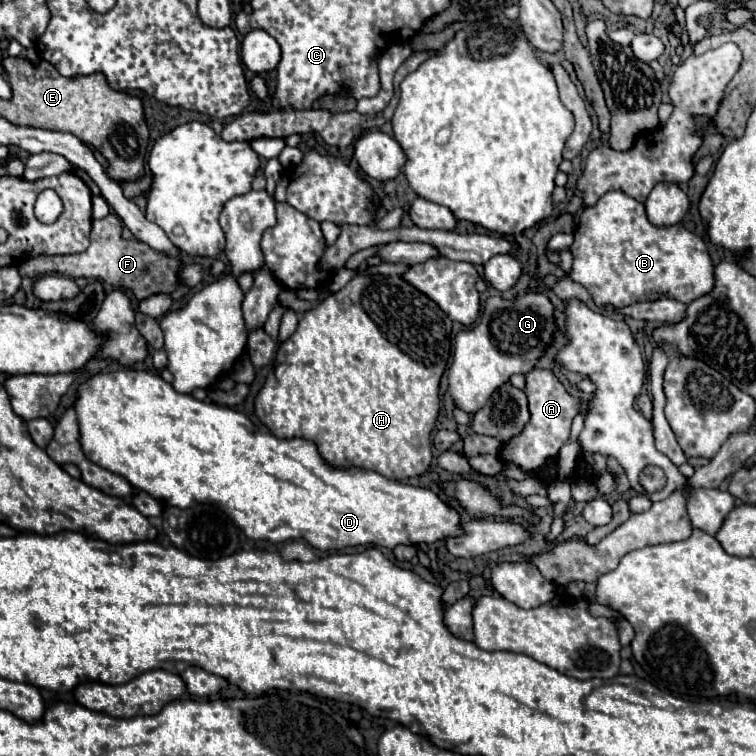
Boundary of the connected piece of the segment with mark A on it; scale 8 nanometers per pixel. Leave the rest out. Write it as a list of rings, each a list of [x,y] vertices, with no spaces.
[[[535,368],[535,370],[527,372],[525,378],[527,378],[527,384],[525,384],[523,392],[527,394],[531,416],[529,416],[529,422],[525,424],[525,428],[501,446],[499,458],[505,464],[515,464],[529,474],[537,474],[543,470],[545,464],[553,464],[561,446],[569,440],[571,420],[581,410],[581,398],[569,394],[565,390],[565,386],[561,384],[561,380],[551,370]]]

